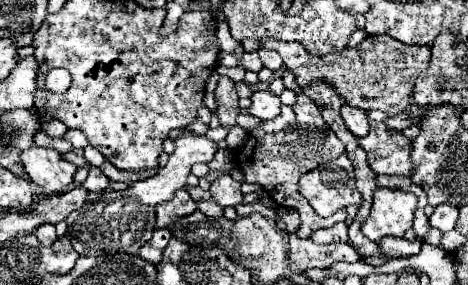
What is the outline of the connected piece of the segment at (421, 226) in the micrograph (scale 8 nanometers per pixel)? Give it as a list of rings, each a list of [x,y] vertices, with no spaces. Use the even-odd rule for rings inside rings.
[[[416,208],[416,214],[414,214],[414,226],[412,228],[414,228],[414,232],[416,232],[418,238],[424,238],[426,232],[428,232],[428,228],[430,228],[430,222],[428,222],[426,214],[418,212],[418,208]]]

